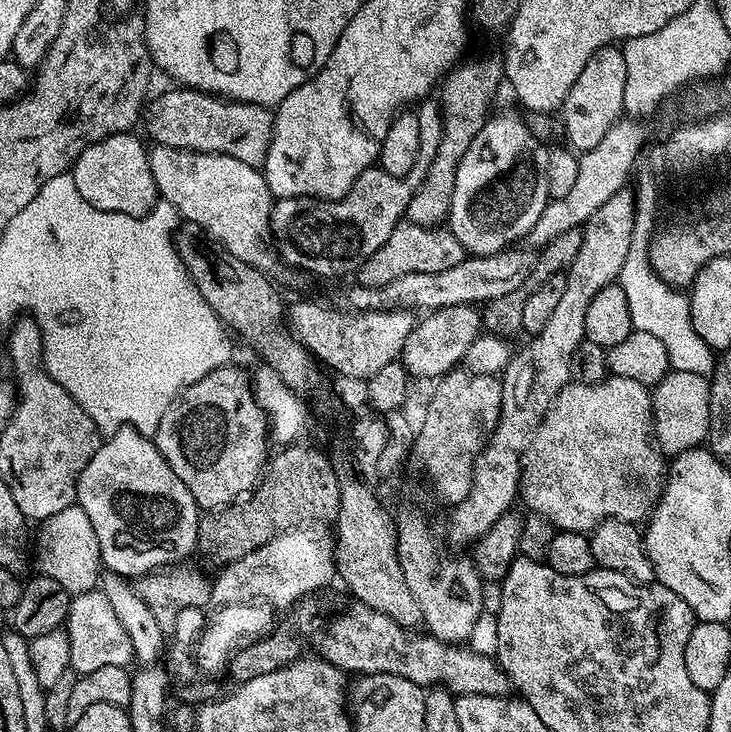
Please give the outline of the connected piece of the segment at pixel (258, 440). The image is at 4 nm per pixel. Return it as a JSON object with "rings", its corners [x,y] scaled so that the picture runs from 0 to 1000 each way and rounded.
{"rings":[[[308,500],[282,511],[265,527],[249,533],[237,546],[235,553],[222,566],[222,577],[216,577],[216,587],[211,597],[213,613],[233,631],[233,642],[254,658],[254,669],[268,683],[275,695],[304,694],[319,687],[350,665],[368,627],[369,586],[367,570],[350,546],[345,533],[341,510],[328,503]]]}

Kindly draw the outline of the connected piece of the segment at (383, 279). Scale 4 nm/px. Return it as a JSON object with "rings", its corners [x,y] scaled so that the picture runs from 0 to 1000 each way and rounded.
{"rings":[[[554,298],[547,302],[544,309],[539,309],[534,325],[528,325],[528,331],[523,331],[523,336],[517,336],[517,342],[512,342],[512,347],[502,350],[492,361],[491,387],[501,393],[516,393],[528,391],[528,385],[539,385],[539,380],[550,380],[550,374],[599,374],[601,370],[611,369],[616,363],[625,363],[636,351],[632,331],[627,331],[627,325],[621,325],[617,311],[611,309],[579,311]]]}

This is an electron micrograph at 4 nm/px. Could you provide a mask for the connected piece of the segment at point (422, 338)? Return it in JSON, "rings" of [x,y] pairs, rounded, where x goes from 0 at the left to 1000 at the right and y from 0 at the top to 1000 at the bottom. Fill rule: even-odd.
{"rings":[[[640,415],[598,421],[581,432],[585,433],[580,439],[576,436],[555,462],[550,496],[560,515],[581,514],[591,522],[620,507],[633,493],[646,469],[659,458],[659,426],[655,419]]]}

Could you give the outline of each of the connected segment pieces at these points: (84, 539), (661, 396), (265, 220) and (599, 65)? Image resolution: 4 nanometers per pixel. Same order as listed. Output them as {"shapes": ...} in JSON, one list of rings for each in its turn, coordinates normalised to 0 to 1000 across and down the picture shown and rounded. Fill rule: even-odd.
{"shapes":[[[[105,689],[90,693],[56,712],[53,721],[52,735],[47,738],[47,762],[52,765],[56,786],[74,791],[92,809],[98,803],[127,807],[135,796],[140,772],[134,735],[118,699]]],[[[917,505],[891,531],[892,583],[895,601],[904,617],[915,624],[945,612],[959,611],[971,587],[970,515]]],[[[209,198],[204,204],[202,220],[218,269],[233,276],[245,296],[256,305],[271,307],[312,346],[363,374],[371,373],[369,369],[378,361],[382,362],[383,354],[373,333],[371,310],[375,269],[354,231],[298,208],[254,206],[222,198]]],[[[833,63],[818,68],[802,85],[796,101],[780,117],[769,149],[772,186],[789,209],[806,208],[829,189],[834,176],[855,157],[854,130],[856,128],[856,79],[847,64]]]]}

